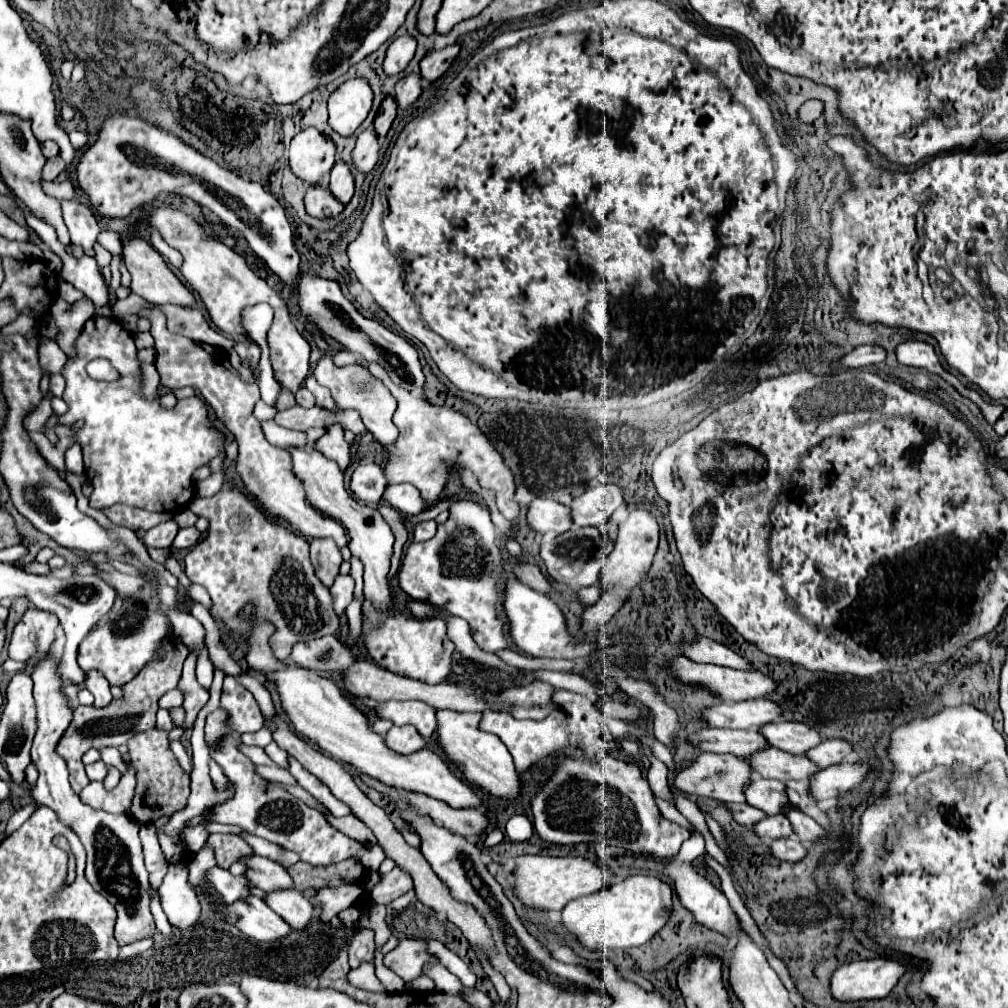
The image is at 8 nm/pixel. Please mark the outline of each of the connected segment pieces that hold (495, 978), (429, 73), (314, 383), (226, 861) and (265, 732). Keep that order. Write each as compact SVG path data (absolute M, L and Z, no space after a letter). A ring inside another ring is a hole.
M481 960L481 964L484 971L494 984L497 993L499 994L500 1003L503 1004L503 1006L509 1004L511 988L508 986L504 977L500 973L493 970L491 965L487 961Z
M450 46L444 50L432 50L426 54L426 58L420 62L420 76L428 82L438 80L452 64L452 60L458 56L460 46Z
M308 376L308 378L306 378L306 382L304 382L304 386L308 386L308 390L314 394L314 398L316 398L316 404L318 404L318 406L324 406L324 408L330 408L330 410L338 410L338 408L336 408L336 404L332 402L330 392L328 392L324 386L320 386L320 384L318 384L318 380L316 380L314 376Z
M210 834L207 842L216 850L216 862L220 868L230 868L230 864L238 862L242 856L252 854L252 848L234 834Z
M262 728L260 732L252 732L252 734L242 734L242 742L246 744L260 744L262 748L266 744L272 742L272 732L268 728Z

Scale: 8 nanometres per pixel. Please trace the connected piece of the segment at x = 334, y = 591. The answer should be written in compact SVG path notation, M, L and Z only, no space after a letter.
M338 574L334 584L330 586L330 594L334 598L334 610L336 610L336 616L342 618L348 604L352 602L352 592L354 592L354 580L352 576L342 576Z

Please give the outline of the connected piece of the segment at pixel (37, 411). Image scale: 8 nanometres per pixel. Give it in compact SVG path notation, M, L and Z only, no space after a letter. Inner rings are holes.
M48 394L48 398L44 398L32 412L28 412L22 420L24 428L28 432L44 432L44 424L46 420L50 418L52 414L52 406L50 406L50 400L52 400L52 394Z

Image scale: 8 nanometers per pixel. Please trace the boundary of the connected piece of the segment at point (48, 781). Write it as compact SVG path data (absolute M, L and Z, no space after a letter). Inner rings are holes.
M42 656L32 670L36 722L38 722L38 730L32 744L32 762L40 772L36 788L32 790L32 796L38 804L52 808L66 826L72 826L72 830L78 834L80 842L84 844L88 854L86 878L102 896L110 900L110 904L118 912L116 932L114 932L118 944L124 946L144 938L154 938L156 926L150 912L150 892L148 892L150 884L148 884L148 872L144 868L142 844L138 838L140 824L132 822L132 818L128 818L126 814L108 814L104 810L86 806L80 800L80 796L70 788L66 762L54 752L58 740L62 738L64 730L72 720L72 710L74 710L60 692L62 680L56 674L56 664L58 664L58 656Z

